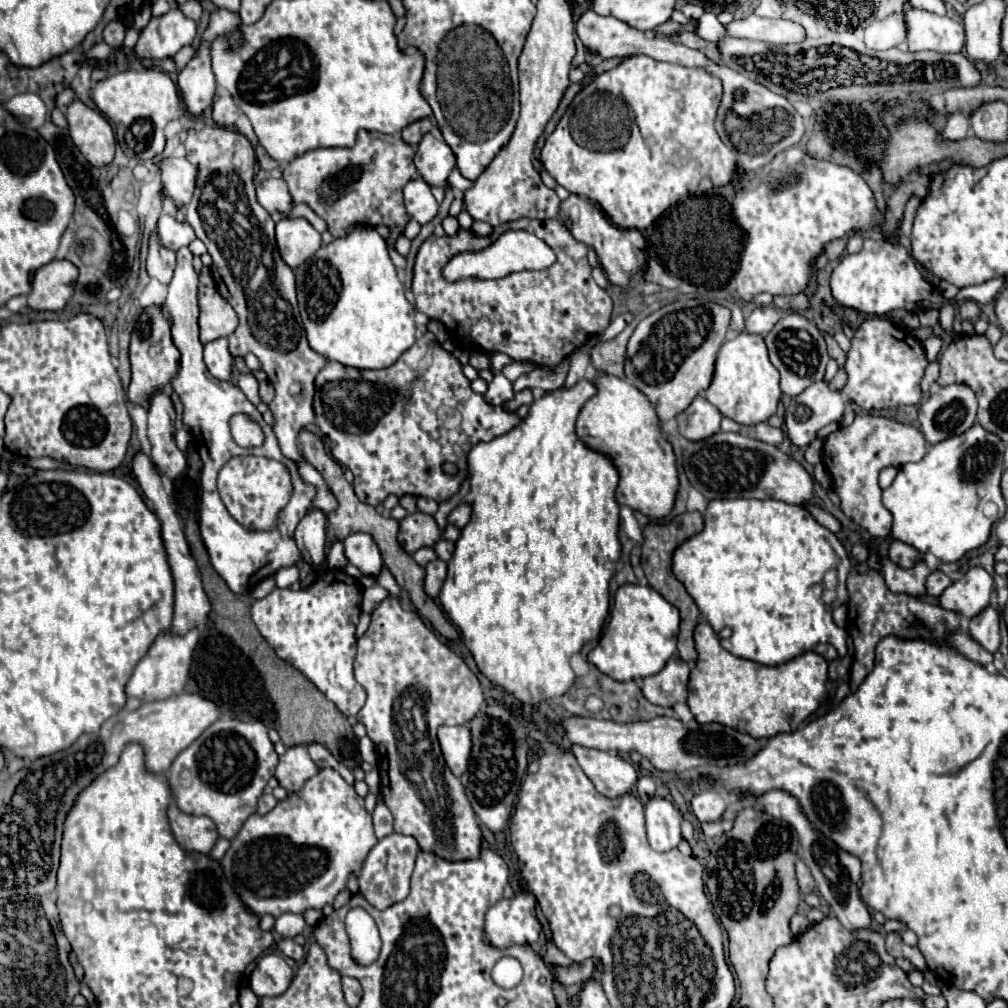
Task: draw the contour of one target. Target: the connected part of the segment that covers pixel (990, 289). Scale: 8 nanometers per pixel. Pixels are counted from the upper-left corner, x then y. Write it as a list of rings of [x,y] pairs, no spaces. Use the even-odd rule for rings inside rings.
[[[998,278],[998,280],[986,280],[982,284],[978,284],[978,286],[966,286],[966,288],[962,288],[956,294],[954,302],[958,304],[960,300],[974,300],[978,304],[988,304],[990,300],[996,298],[996,294],[1000,292],[1002,286],[1004,286],[1004,280],[1002,278]]]

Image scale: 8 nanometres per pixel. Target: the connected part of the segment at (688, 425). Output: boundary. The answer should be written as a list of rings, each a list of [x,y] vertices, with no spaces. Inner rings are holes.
[[[696,396],[694,402],[682,414],[678,414],[676,420],[680,434],[690,442],[698,442],[714,436],[720,430],[722,414],[704,396]]]

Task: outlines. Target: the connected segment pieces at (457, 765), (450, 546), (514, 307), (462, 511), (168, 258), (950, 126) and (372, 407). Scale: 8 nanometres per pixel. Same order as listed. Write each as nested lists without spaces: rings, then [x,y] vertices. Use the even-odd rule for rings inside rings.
[[[440,726],[438,742],[454,776],[462,776],[470,756],[470,732],[466,726]]]
[[[438,540],[438,544],[434,544],[434,552],[438,554],[438,558],[440,560],[444,560],[444,562],[448,562],[450,560],[450,556],[452,556],[452,552],[454,552],[454,542],[450,542],[450,540]]]
[[[514,220],[506,222],[502,226],[494,227],[488,237],[482,237],[474,234],[472,230],[460,228],[458,234],[454,236],[428,236],[424,244],[420,246],[414,262],[414,278],[412,278],[412,292],[416,298],[416,308],[430,316],[432,320],[440,320],[452,342],[458,348],[464,350],[482,350],[486,354],[496,354],[502,352],[510,356],[516,362],[532,362],[536,366],[554,366],[562,358],[570,356],[576,346],[584,346],[592,336],[602,334],[608,324],[610,324],[610,314],[612,314],[612,298],[604,288],[600,288],[594,278],[592,278],[592,268],[586,258],[586,244],[578,242],[560,220]],[[506,230],[530,230],[538,238],[542,238],[548,246],[554,246],[554,252],[558,260],[544,270],[524,270],[524,272],[514,272],[508,274],[500,280],[458,280],[458,282],[446,282],[442,276],[442,266],[450,260],[450,256],[458,252],[472,252],[482,250],[489,246]]]
[[[458,504],[450,514],[448,514],[448,524],[454,524],[456,528],[464,528],[470,520],[470,514],[472,514],[472,508],[470,504]]]
[[[152,234],[150,236],[150,250],[148,250],[148,262],[146,262],[146,270],[150,278],[160,280],[162,284],[170,284],[172,274],[174,274],[174,266],[176,266],[176,254],[172,250],[166,250],[158,244],[158,236]]]
[[[956,114],[956,116],[952,116],[952,120],[946,122],[946,126],[944,126],[944,130],[942,130],[942,138],[944,138],[944,140],[964,138],[964,136],[968,136],[968,128],[970,128],[968,118],[962,116],[962,114]]]
[[[430,344],[428,350],[430,354],[426,356],[426,364],[412,366],[412,362],[408,364],[406,360],[396,362],[398,370],[392,374],[388,374],[388,370],[358,370],[328,360],[316,376],[314,422],[320,428],[320,438],[338,464],[352,470],[354,492],[370,506],[382,504],[390,494],[396,494],[398,498],[406,494],[426,496],[434,498],[436,502],[450,500],[458,492],[462,480],[468,476],[466,456],[472,446],[482,440],[494,440],[520,424],[520,418],[514,412],[486,404],[486,400],[470,388],[470,380],[462,374],[462,364],[452,354],[444,352],[438,344]],[[446,462],[456,464],[458,472],[446,474],[442,468]]]

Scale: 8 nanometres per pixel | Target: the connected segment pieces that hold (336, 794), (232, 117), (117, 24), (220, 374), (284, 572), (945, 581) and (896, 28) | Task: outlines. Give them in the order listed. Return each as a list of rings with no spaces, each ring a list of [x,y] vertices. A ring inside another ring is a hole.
[[[324,768],[312,776],[300,792],[278,802],[268,814],[250,816],[232,840],[230,850],[224,854],[222,866],[226,878],[234,884],[234,890],[242,896],[242,900],[246,900],[246,906],[254,914],[272,914],[278,918],[284,912],[300,914],[308,908],[324,908],[326,904],[332,904],[336,894],[346,886],[350,872],[360,870],[374,844],[376,836],[372,816],[364,808],[364,798],[360,798],[354,792],[354,786],[346,784],[336,770]]]
[[[222,94],[222,96],[216,96],[214,98],[214,104],[212,104],[212,116],[216,120],[218,126],[234,126],[234,122],[238,120],[238,106],[234,104],[232,96],[230,94]]]
[[[112,20],[104,28],[104,42],[110,44],[110,48],[120,46],[124,42],[124,24],[120,20]]]
[[[218,338],[210,344],[204,344],[204,362],[208,366],[208,372],[218,380],[230,380],[232,378],[232,366],[234,358],[228,350],[228,340]]]
[[[282,568],[274,574],[276,588],[290,588],[294,582],[298,582],[298,568]]]
[[[936,570],[936,572],[932,572],[932,574],[928,576],[928,580],[926,580],[926,590],[928,590],[930,596],[940,596],[950,584],[952,584],[952,580],[950,580],[944,572]]]
[[[892,14],[882,22],[874,22],[864,30],[864,44],[872,50],[888,50],[906,40],[902,14]]]

